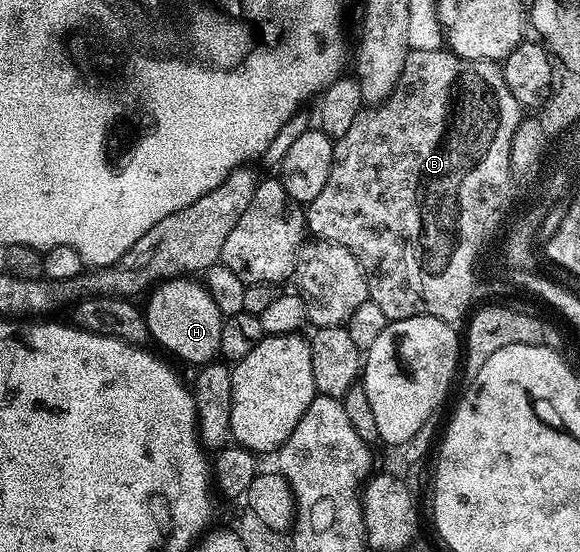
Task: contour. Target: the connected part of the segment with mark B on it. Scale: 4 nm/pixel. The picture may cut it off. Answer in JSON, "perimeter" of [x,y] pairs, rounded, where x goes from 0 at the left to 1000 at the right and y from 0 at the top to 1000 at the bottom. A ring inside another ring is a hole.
{"perimeter":[[[769,85],[745,92],[709,89],[703,107],[697,107],[697,129],[690,129],[686,149],[664,183],[622,197],[607,230],[600,230],[600,237],[593,237],[593,245],[576,255],[576,286],[572,310],[566,310],[566,332],[559,332],[552,353],[533,364],[524,379],[528,413],[547,435],[571,437],[586,447],[600,447],[600,455],[614,462],[638,522],[636,543],[645,545],[648,556],[655,556],[655,563],[662,563],[667,583],[705,574],[750,574],[760,582],[790,585],[797,582],[791,569],[807,567],[812,558],[803,551],[812,527],[812,466],[817,464],[829,418],[859,386],[859,370],[879,342],[883,245],[890,245],[890,230],[902,217],[902,192],[895,190],[890,179],[883,179],[883,165],[876,165],[876,150],[869,150],[866,127],[853,112],[809,111],[788,103]]]}

